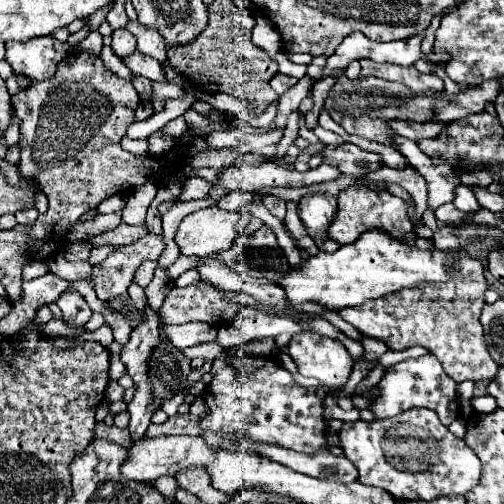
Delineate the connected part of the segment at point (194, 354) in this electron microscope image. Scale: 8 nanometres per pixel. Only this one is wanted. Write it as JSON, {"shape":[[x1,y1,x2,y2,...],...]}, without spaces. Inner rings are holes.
{"shape":[[208,342,208,344,198,344,192,348,186,348,182,354,186,358,202,358,202,360,216,360,218,354,225,355,228,352,226,348,222,348,218,342]]}

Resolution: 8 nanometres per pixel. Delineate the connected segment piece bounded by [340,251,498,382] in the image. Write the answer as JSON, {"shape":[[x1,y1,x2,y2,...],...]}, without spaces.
{"shape":[[455,251,453,257,458,276,448,282,426,282,410,288,408,304,396,304,390,296,386,296,364,302,362,306,340,310,340,316,356,326,364,336,382,340,390,350,406,350,410,346,428,348,454,382,492,380,498,366,494,366,494,360,486,350,484,330,478,322,484,306,484,290,488,288,484,268,464,251]]}

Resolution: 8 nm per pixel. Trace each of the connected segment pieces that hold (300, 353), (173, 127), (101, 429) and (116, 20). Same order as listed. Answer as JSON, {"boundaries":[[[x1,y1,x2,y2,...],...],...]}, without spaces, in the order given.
{"boundaries":[[[300,332,288,342,288,354,296,362,298,372,320,380,324,386,344,386,352,372,352,358,346,348,326,336]],[[178,116,178,118,174,118,174,120,170,120,164,128,162,128,164,132,170,132,174,138,178,138,180,134,184,134,186,130,188,130,188,124,186,124,186,120,184,120,184,116]],[[102,422,102,424,96,424,96,438,108,438,108,440,124,446,126,450,132,448,134,442,136,442,126,428,120,430,120,428,116,428,116,426,106,426,104,422]],[[110,12,110,14,106,16,106,20,110,22,112,30,116,30,116,28,126,28,126,24,128,24,126,12]]]}

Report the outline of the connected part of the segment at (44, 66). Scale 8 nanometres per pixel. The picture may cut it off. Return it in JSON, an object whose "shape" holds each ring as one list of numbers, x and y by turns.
{"shape":[[32,38,30,42,6,42,6,60,12,66,14,74,22,74,32,82,52,78,56,74,58,62,62,62,70,54,68,42,58,42,54,38]]}

